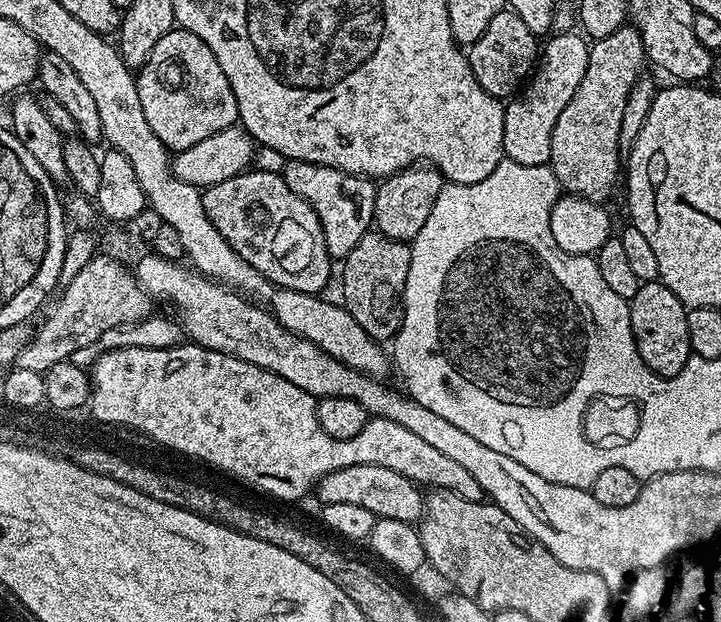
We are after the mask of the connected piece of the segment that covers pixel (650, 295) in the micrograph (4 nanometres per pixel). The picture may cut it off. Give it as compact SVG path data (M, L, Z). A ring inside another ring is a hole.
M659 282L641 283L638 294L630 301L630 326L642 362L660 376L678 374L692 355L690 334L686 330L688 309L669 288Z

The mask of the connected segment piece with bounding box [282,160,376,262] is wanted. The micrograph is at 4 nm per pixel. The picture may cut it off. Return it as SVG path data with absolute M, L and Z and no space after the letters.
M290 160L282 171L286 186L298 194L298 198L308 201L308 205L318 214L322 234L326 238L326 250L333 261L343 261L344 257L358 246L358 241L373 227L374 198L376 184L366 176L352 176L330 166L322 166L305 160Z

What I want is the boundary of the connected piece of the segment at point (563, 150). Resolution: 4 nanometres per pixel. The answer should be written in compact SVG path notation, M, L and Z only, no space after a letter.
M634 26L619 28L607 38L591 41L586 74L582 74L582 82L578 82L578 90L574 90L574 98L566 102L566 110L558 114L558 122L554 122L554 134L550 138L548 164L565 193L573 192L574 195L581 196L584 202L604 202L604 199L615 190L616 179L619 176L621 179L622 176L622 155L619 150L622 113L626 110L626 100L630 98L630 90L636 85L645 68L644 42Z

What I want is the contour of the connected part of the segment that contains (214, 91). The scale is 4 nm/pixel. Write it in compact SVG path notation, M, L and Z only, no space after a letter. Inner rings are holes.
M176 26L162 34L135 77L142 114L146 114L150 130L173 153L202 142L202 138L210 138L210 134L218 134L218 130L233 127L240 119L234 90L226 82L218 58L210 54L210 46L198 34L190 34L185 28Z

